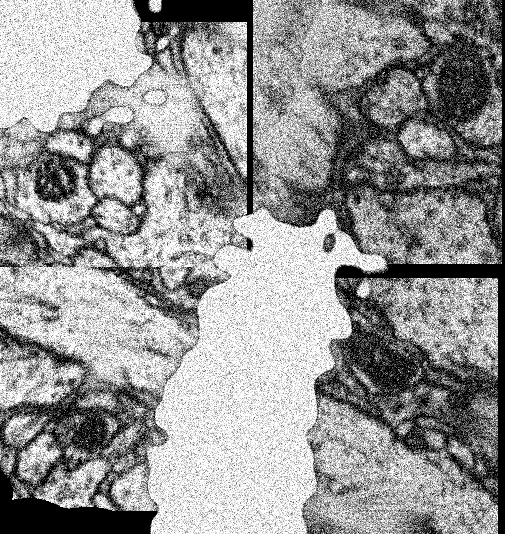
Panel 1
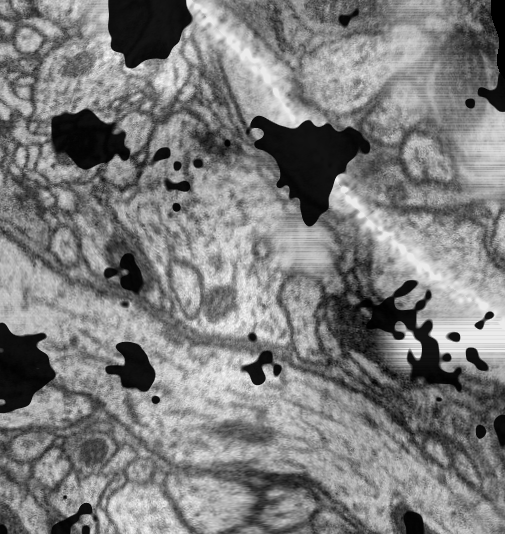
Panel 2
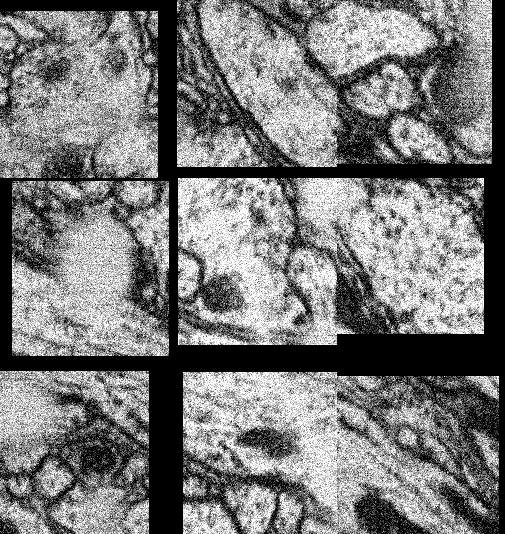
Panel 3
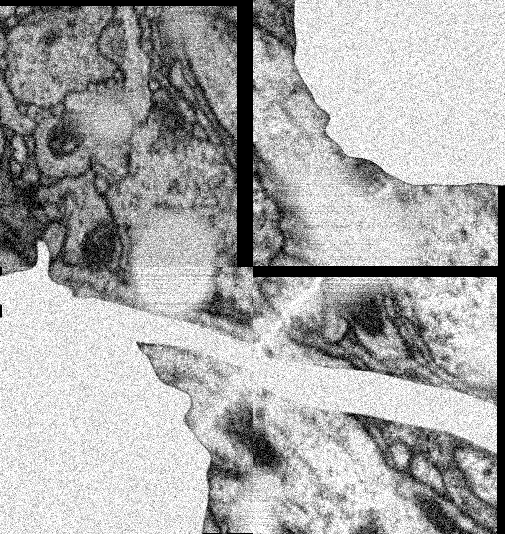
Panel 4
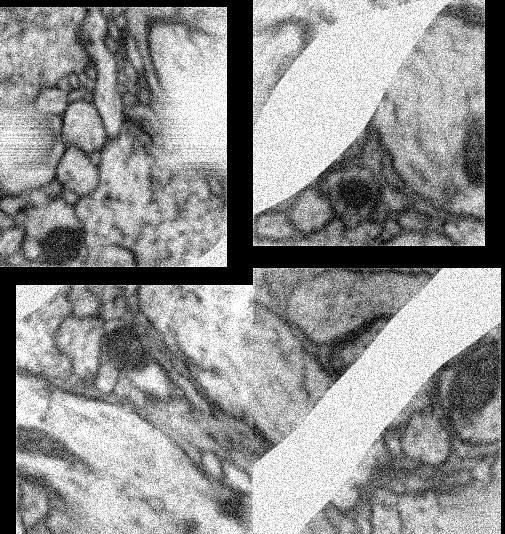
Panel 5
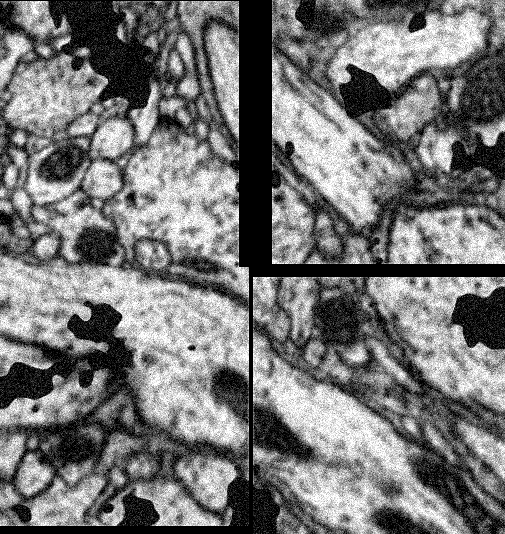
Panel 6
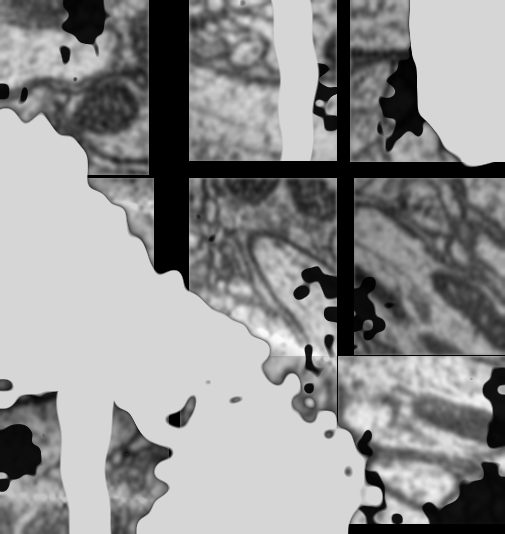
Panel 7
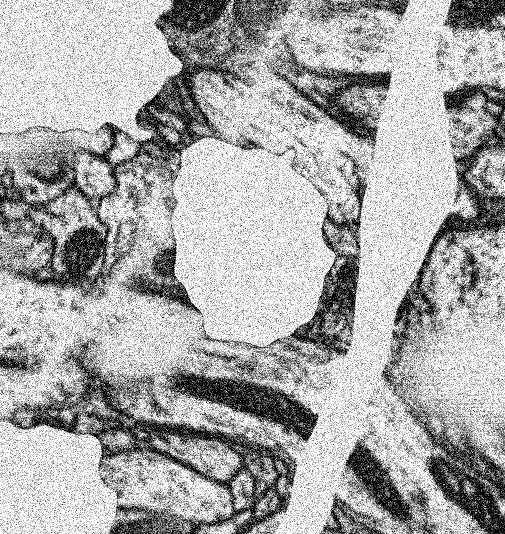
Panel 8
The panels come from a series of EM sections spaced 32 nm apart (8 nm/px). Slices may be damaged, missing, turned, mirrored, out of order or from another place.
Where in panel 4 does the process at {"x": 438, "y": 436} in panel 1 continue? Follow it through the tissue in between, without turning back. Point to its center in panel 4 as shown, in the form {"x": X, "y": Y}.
{"x": 402, "y": 459}

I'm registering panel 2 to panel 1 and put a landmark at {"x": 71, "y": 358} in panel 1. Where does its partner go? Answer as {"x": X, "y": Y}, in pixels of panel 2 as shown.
{"x": 77, "y": 392}

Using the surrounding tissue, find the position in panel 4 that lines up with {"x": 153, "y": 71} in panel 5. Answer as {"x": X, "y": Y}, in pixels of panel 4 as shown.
{"x": 190, "y": 67}

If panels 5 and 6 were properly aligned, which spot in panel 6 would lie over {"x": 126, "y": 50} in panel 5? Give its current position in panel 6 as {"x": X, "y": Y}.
{"x": 175, "y": 44}

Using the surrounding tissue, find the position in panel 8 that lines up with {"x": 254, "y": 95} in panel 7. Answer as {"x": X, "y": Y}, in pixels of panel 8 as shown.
{"x": 42, "y": 297}

